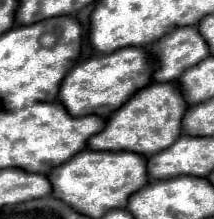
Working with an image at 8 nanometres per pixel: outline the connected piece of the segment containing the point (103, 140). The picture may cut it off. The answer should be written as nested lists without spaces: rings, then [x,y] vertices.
[[[151,82],[149,86],[137,90],[121,110],[115,110],[105,120],[105,130],[89,138],[87,148],[91,150],[127,150],[141,156],[157,154],[157,150],[165,150],[169,142],[175,142],[181,136],[181,118],[185,114],[185,100],[175,82]]]

